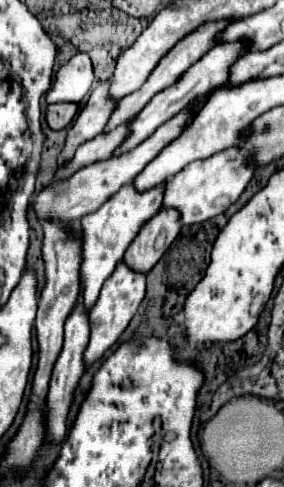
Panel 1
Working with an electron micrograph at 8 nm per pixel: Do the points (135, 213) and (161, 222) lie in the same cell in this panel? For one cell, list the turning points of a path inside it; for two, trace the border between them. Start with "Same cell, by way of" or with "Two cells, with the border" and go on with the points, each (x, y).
Two cells, with the border (123, 260), (126, 249), (129, 248), (134, 237), (137, 237), (142, 225), (148, 222), (150, 217), (153, 217), (163, 206)

